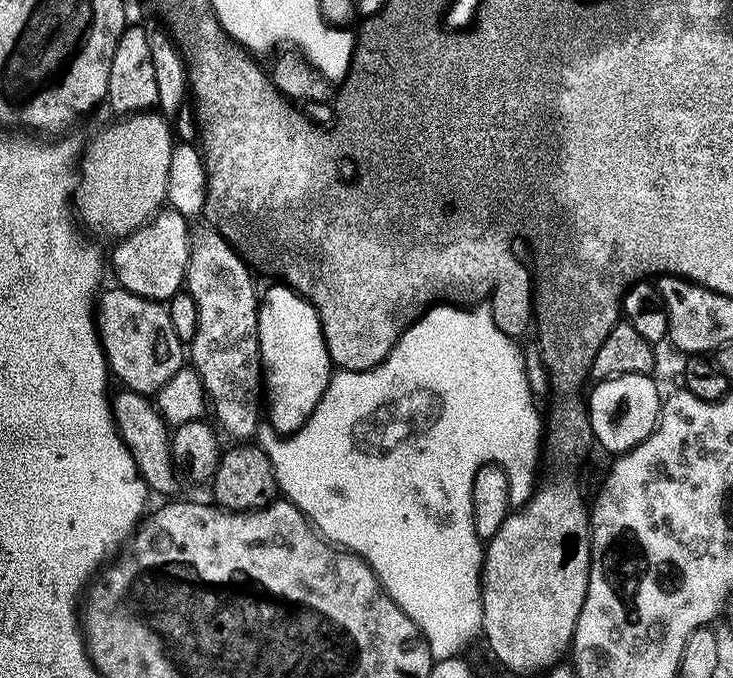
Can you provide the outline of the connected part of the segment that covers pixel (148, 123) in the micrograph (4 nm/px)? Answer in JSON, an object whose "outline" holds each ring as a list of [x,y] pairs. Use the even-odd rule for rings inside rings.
{"outline":[[[149,110],[139,114],[128,114],[117,120],[120,121],[110,125],[105,132],[98,133],[89,142],[84,152],[84,165],[80,168],[78,186],[72,194],[72,204],[75,213],[77,210],[79,214],[79,221],[85,224],[83,227],[89,233],[112,236],[114,240],[147,223],[165,203],[167,174],[174,147],[172,132],[168,129],[169,121],[161,113]]]}

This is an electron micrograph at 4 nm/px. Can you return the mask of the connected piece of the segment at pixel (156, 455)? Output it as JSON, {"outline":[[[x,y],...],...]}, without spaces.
{"outline":[[[120,390],[111,397],[112,416],[116,419],[116,428],[124,439],[125,446],[134,458],[140,477],[153,493],[172,492],[176,488],[178,473],[172,460],[170,428],[160,415],[155,403],[145,393]]]}

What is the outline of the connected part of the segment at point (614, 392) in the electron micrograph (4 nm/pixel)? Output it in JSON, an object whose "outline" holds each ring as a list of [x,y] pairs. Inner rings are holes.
{"outline":[[[622,374],[593,383],[588,394],[588,412],[591,414],[591,430],[595,443],[612,452],[623,454],[641,444],[659,424],[662,392],[656,389],[651,375]]]}

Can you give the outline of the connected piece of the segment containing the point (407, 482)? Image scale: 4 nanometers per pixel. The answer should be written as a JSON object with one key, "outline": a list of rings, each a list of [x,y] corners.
{"outline":[[[432,306],[401,334],[400,340],[381,364],[364,372],[333,371],[322,398],[303,428],[283,438],[276,438],[280,440],[263,441],[262,444],[264,453],[274,466],[277,489],[291,504],[298,506],[298,510],[302,510],[302,514],[312,521],[313,528],[328,543],[361,556],[372,567],[389,598],[420,628],[433,661],[460,656],[463,648],[482,632],[482,541],[474,530],[472,509],[472,487],[478,470],[484,464],[498,464],[508,475],[509,481],[535,481],[542,464],[542,412],[540,416],[536,409],[537,401],[524,370],[524,357],[516,345],[515,339],[495,325],[488,306]]]}

